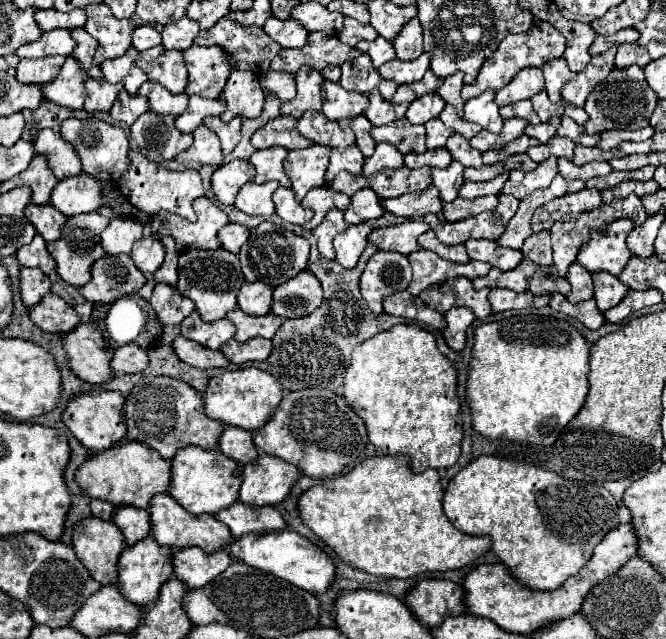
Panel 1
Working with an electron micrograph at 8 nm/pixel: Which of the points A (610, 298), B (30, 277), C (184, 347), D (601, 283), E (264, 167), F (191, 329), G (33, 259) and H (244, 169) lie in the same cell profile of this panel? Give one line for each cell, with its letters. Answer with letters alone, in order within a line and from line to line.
A D
B
C
E
F
G
H

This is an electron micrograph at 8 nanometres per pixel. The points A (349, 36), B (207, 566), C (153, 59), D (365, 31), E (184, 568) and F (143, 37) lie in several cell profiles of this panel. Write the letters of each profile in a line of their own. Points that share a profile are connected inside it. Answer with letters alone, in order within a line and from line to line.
A D
B E
C
F

